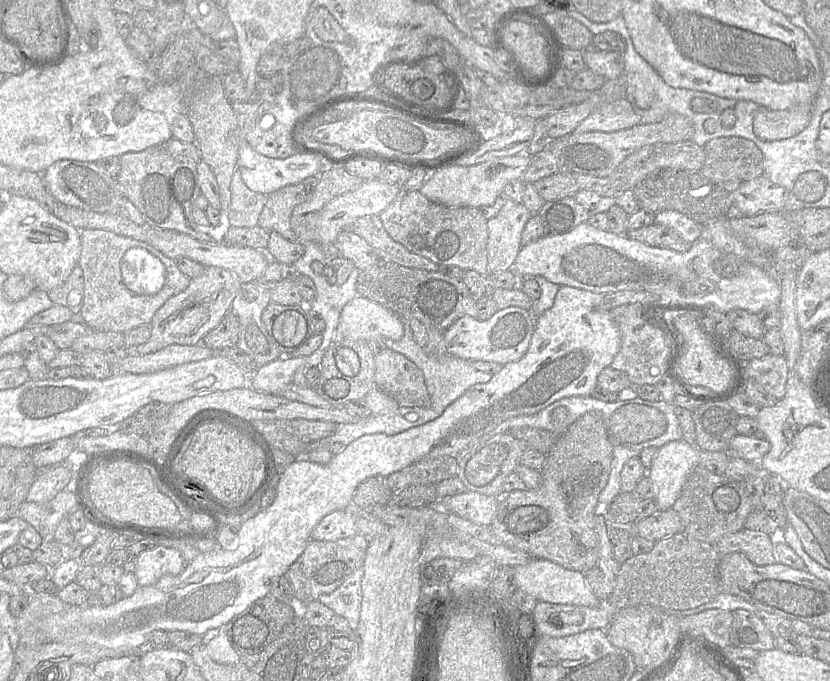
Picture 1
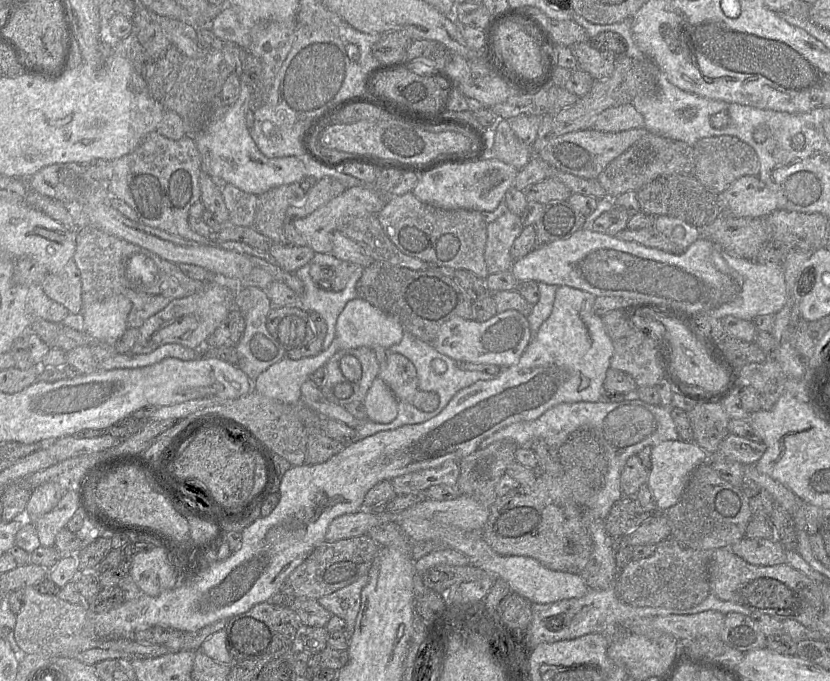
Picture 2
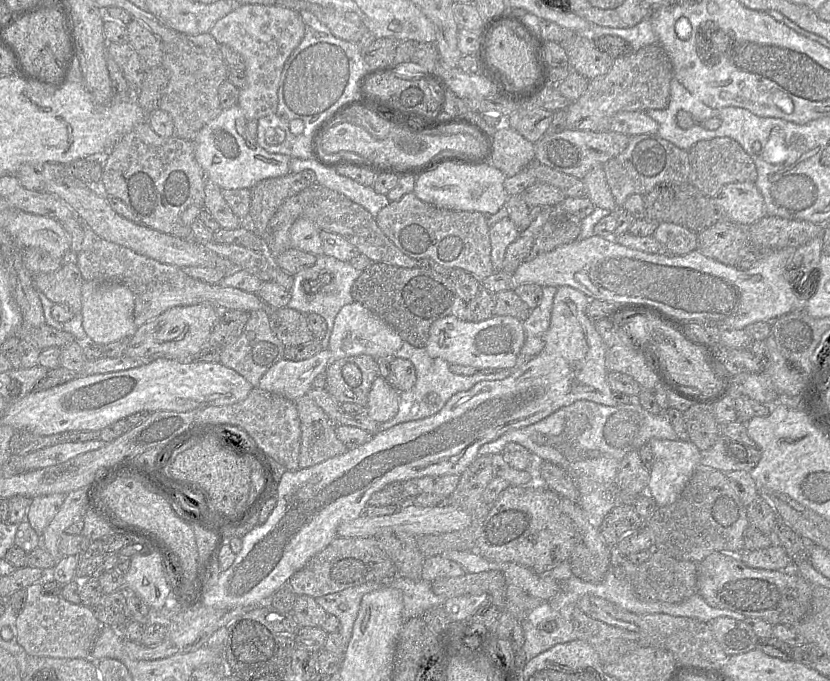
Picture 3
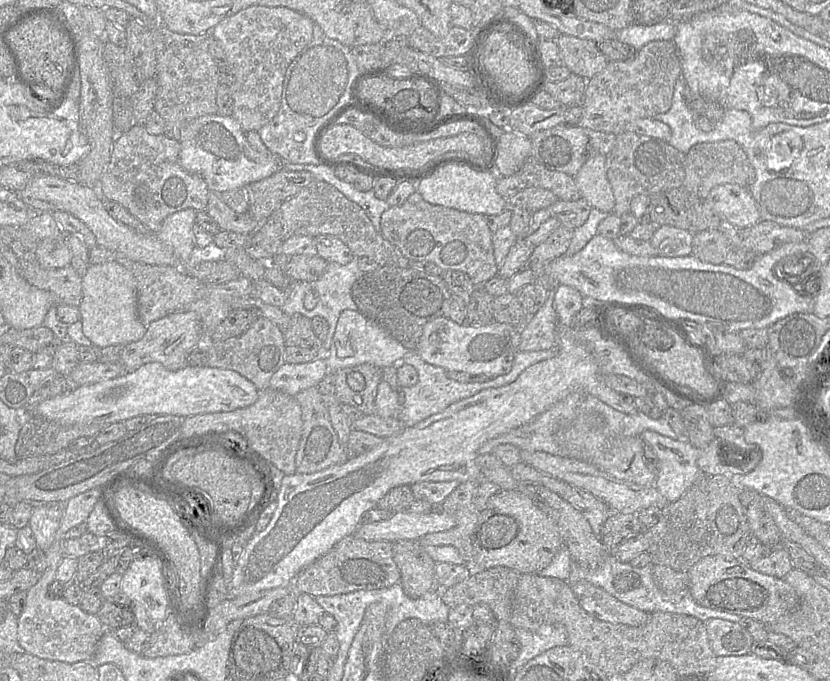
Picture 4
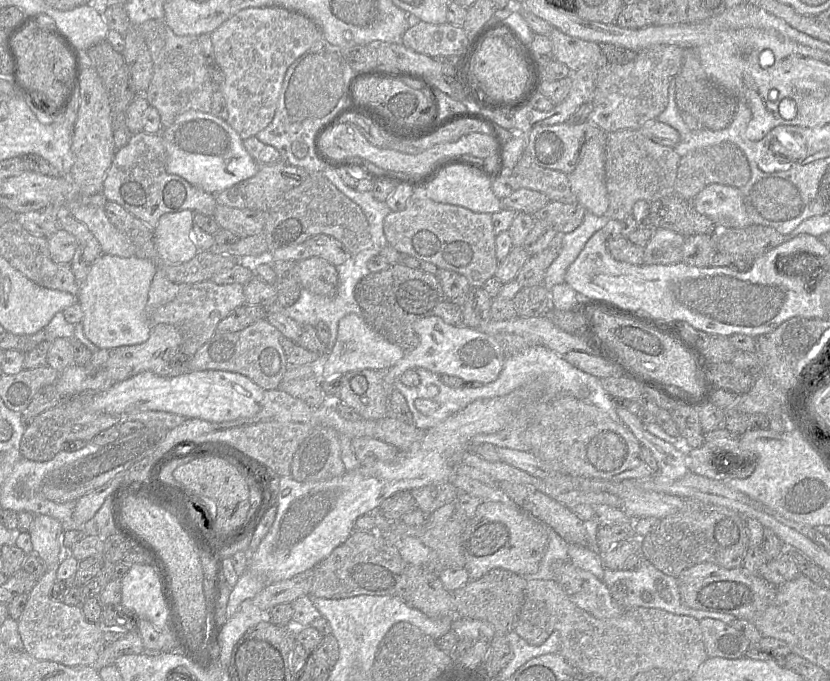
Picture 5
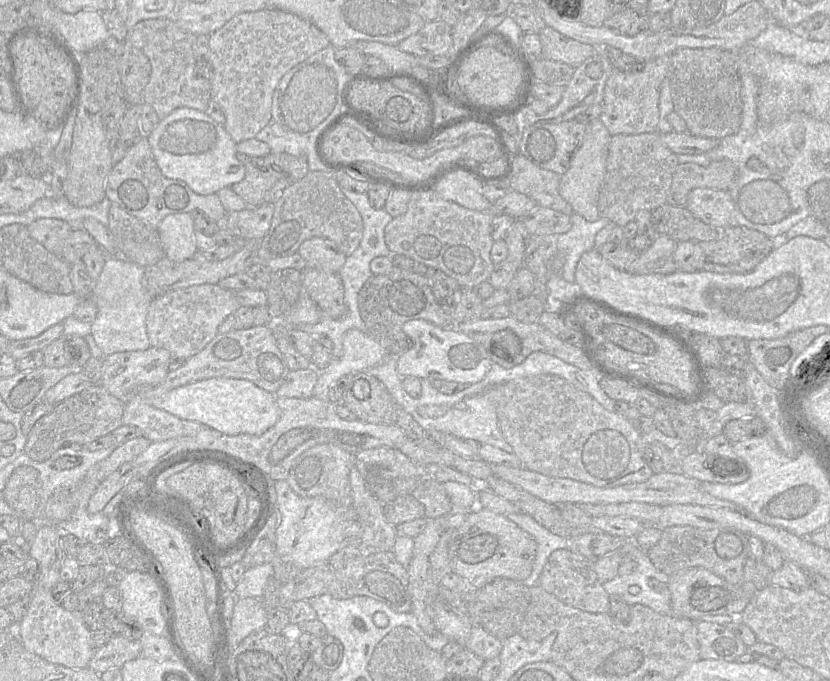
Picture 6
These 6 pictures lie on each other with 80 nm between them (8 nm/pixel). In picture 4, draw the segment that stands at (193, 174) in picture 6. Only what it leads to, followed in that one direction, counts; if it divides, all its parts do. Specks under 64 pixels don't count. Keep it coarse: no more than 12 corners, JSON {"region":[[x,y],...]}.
{"region":[[232,116],[196,118],[181,167],[216,193],[281,169],[249,145]]}

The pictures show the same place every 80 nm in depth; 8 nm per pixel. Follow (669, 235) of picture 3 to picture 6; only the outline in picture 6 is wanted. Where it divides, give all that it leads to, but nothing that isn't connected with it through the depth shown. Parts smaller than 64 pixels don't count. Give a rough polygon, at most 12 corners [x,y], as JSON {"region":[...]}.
{"region":[[659,234],[628,272],[672,274],[676,241]]}

